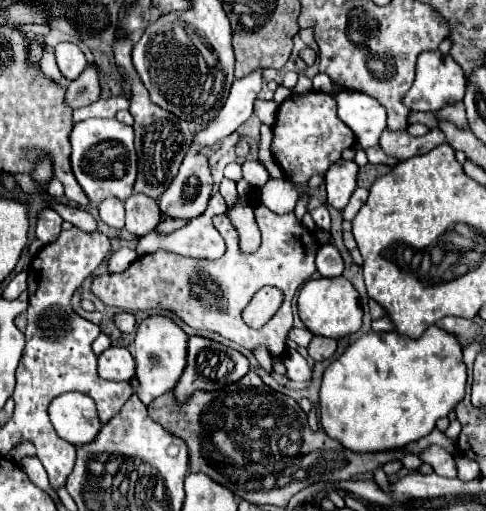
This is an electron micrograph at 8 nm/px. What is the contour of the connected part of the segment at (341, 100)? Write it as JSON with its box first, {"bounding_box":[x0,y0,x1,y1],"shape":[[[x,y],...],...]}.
{"bounding_box":[313,73,385,149],"shape":[[[319,73],[313,79],[313,91],[321,91],[337,99],[337,115],[351,127],[361,149],[379,143],[379,137],[385,131],[385,109],[377,99],[357,91],[335,91],[333,81],[325,73]]]}

